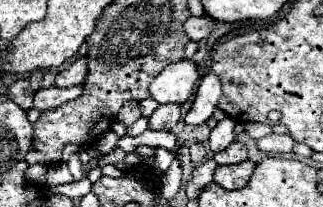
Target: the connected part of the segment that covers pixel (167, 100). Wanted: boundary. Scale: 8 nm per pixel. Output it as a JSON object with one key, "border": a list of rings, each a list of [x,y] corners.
{"border":[[[179,60],[165,66],[155,82],[149,86],[149,94],[159,104],[183,104],[191,98],[197,84],[197,66],[191,60]]]}

